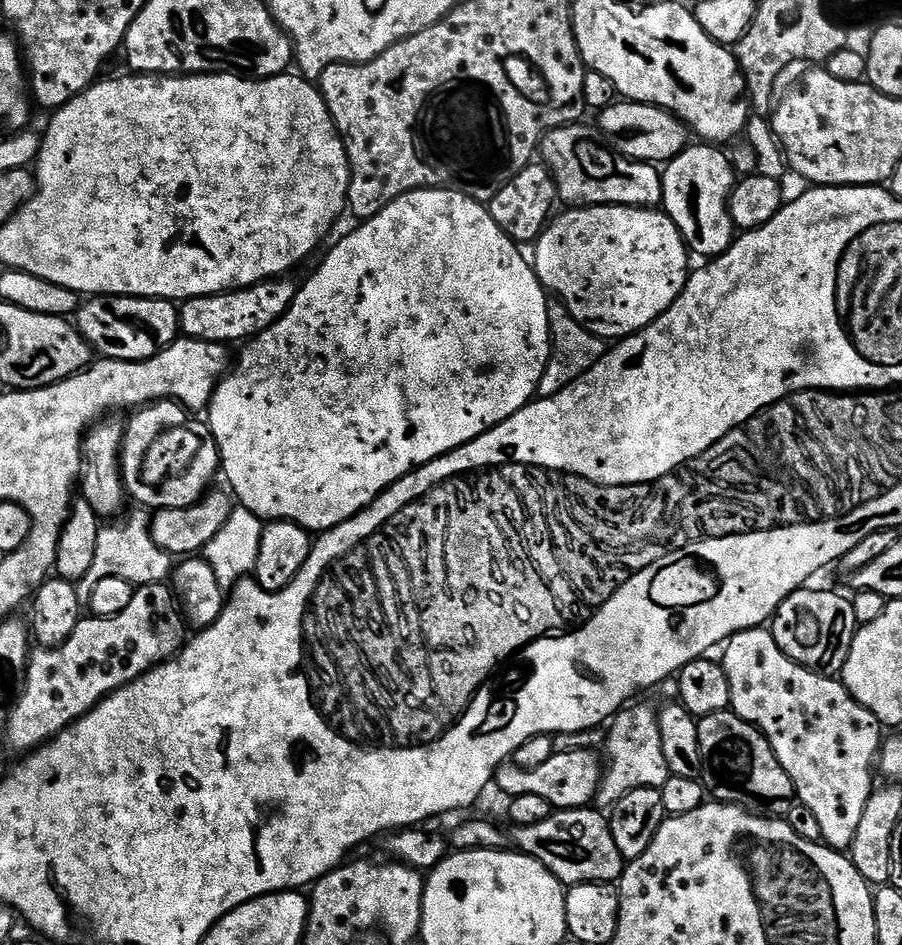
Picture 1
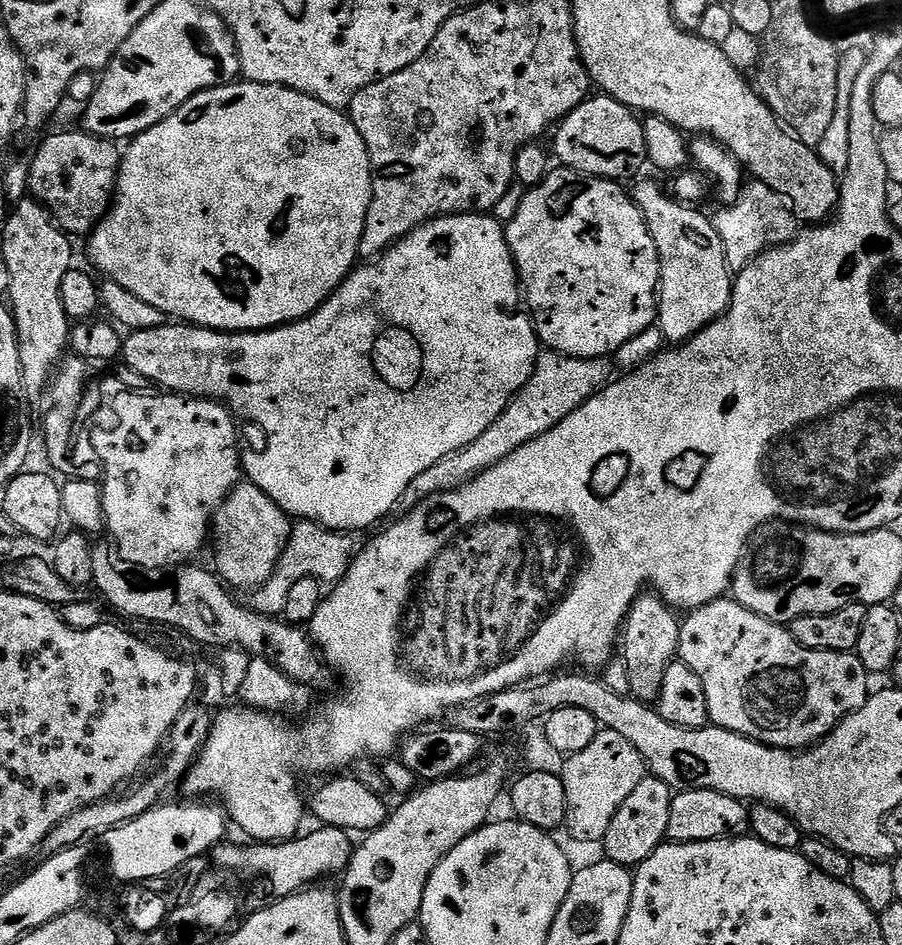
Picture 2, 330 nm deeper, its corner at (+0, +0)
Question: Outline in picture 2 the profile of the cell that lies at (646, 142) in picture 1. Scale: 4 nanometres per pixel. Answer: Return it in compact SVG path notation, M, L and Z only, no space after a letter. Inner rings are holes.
M596 94L582 101L560 121L555 132L556 156L560 159L557 161L563 167L583 172L585 176L601 176L604 180L624 182L627 176L635 177L635 172L648 164L646 134L641 117L612 96Z

